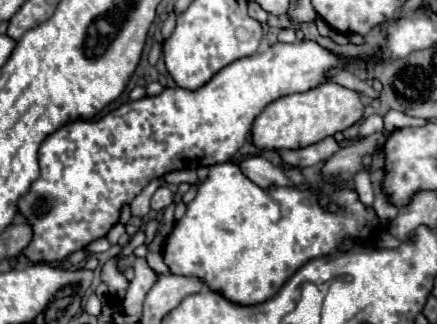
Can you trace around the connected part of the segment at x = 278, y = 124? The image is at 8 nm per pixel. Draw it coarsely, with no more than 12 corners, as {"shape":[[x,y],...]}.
{"shape":[[324,82],[274,100],[260,150],[296,150],[362,120],[360,94]]}

